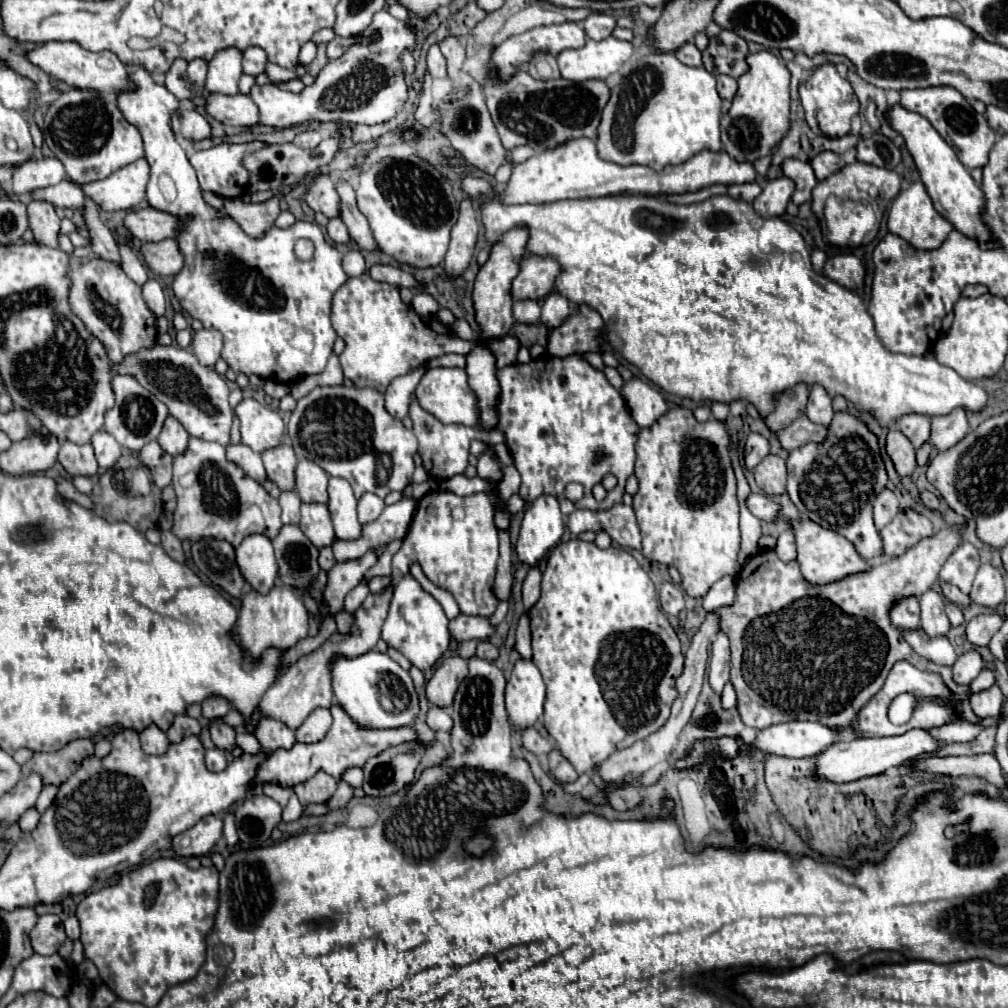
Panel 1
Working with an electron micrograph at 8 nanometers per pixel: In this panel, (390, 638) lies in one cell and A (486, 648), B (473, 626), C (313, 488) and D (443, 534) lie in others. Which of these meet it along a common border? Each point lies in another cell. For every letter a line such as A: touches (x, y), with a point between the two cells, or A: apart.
A: apart
B: touches (450, 629)
C: apart
D: touches (400, 577)

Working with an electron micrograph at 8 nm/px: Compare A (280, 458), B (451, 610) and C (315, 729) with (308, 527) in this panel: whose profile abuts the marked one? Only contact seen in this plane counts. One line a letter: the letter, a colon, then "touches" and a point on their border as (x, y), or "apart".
A: apart
B: apart
C: apart

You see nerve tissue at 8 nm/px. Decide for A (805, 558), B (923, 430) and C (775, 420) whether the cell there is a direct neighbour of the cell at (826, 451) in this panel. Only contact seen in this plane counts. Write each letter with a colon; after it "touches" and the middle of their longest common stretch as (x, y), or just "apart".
A: touches (840, 534)
B: apart
C: apart

